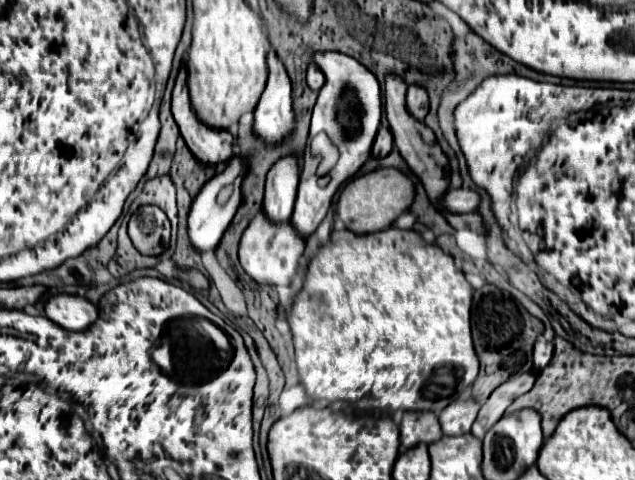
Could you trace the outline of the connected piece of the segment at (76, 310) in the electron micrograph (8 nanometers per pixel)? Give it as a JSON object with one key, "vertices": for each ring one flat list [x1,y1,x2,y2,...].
{"vertices":[[62,293,46,303,46,317,68,331,86,331,98,319,98,307,86,297]]}

